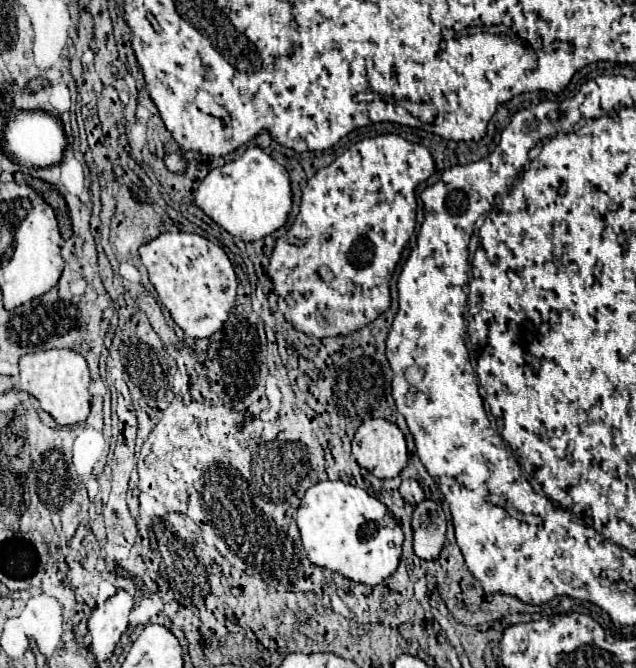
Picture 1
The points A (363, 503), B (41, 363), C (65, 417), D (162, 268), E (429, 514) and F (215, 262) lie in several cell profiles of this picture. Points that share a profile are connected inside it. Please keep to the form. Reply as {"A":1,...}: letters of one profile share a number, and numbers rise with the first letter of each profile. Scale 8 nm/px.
{"A":1,"B":2,"C":2,"D":3,"E":4,"F":3}

